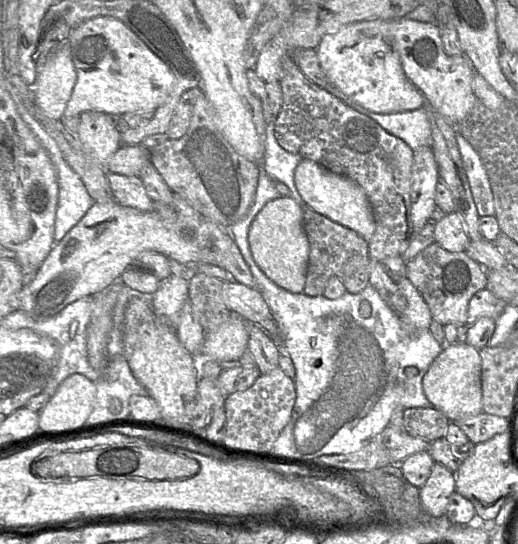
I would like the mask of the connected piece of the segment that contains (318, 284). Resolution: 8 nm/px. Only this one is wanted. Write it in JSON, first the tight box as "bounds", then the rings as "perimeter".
{"bounds":[299,203,370,297],"perimeter":[[[299,203],[303,211],[303,226],[309,242],[309,260],[303,293],[315,297],[324,294],[331,277],[338,277],[351,294],[360,293],[370,284],[367,255],[369,244],[355,231]]]}

